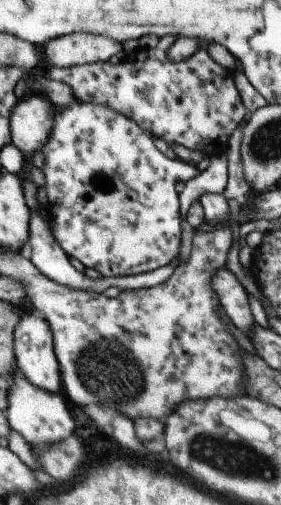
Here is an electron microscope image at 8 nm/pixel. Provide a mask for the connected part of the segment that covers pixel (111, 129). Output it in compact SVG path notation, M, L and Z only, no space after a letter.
M70 103L68 107L56 107L56 115L54 115L54 127L52 133L48 137L50 143L46 143L44 153L46 155L46 165L44 165L44 173L46 173L46 185L48 197L48 205L46 212L49 219L54 222L52 233L56 237L56 241L60 243L60 247L74 259L78 259L84 266L95 269L103 277L122 277L130 275L138 275L148 271L156 271L158 267L168 265L180 253L180 243L182 243L182 218L180 218L180 199L176 192L176 183L183 181L192 181L194 177L198 177L202 171L198 170L196 164L188 163L176 157L170 159L166 157L154 143L154 139L149 132L144 131L136 121L132 121L130 117L116 113L112 107L108 105L94 105L93 103Z

